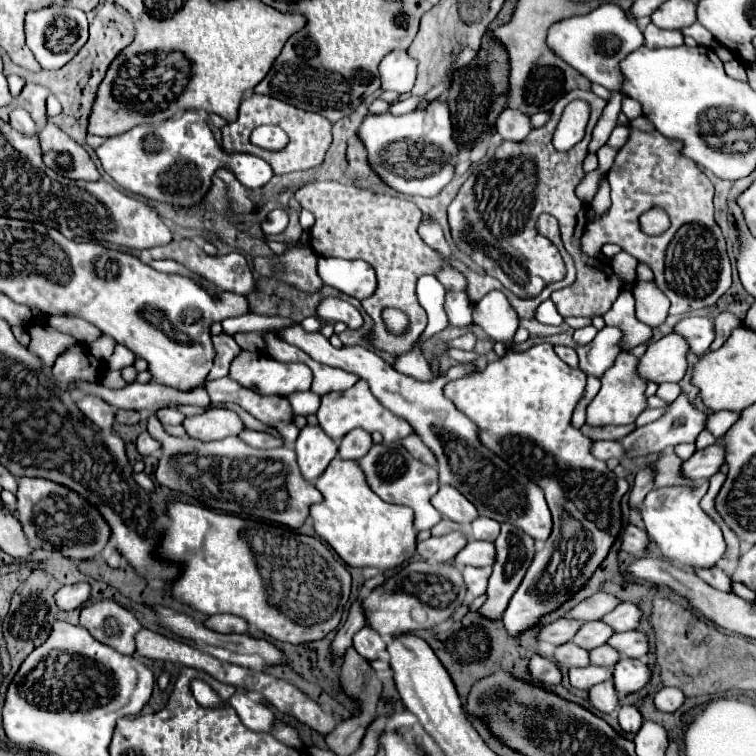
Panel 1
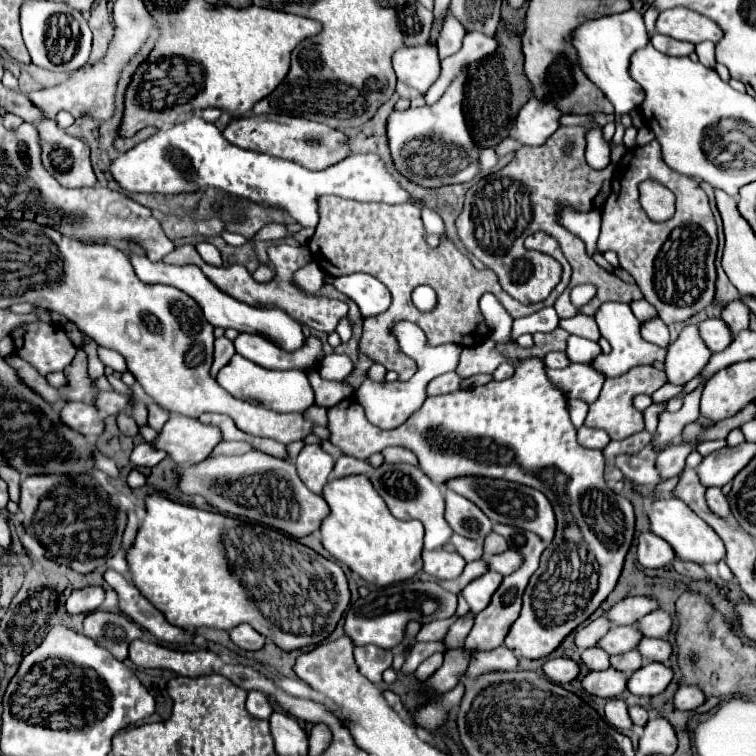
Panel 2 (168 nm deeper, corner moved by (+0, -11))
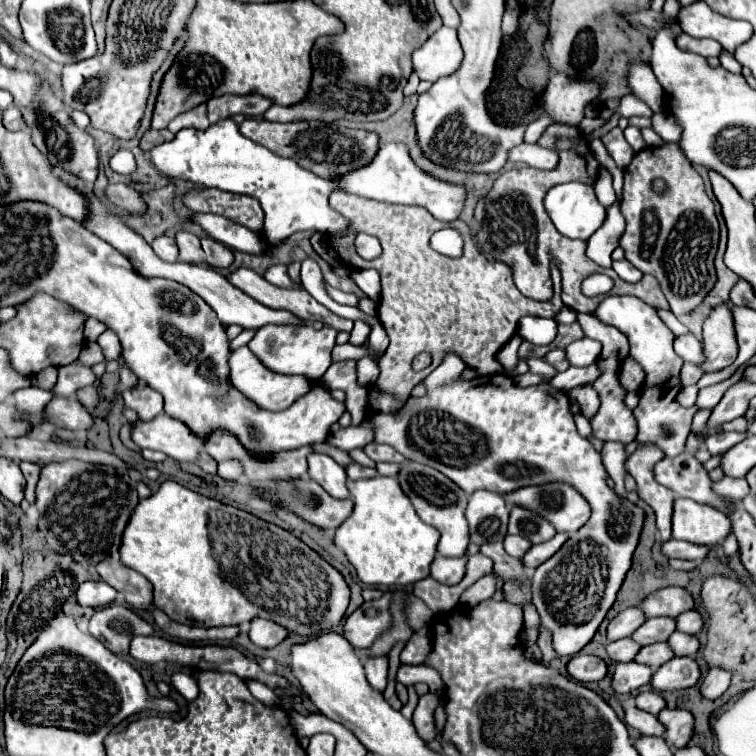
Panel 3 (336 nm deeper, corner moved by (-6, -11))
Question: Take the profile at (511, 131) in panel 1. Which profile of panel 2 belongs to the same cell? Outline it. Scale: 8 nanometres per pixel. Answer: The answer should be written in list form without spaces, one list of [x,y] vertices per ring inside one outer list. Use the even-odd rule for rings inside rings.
[[[535,96],[521,108],[513,136],[525,146],[541,146],[557,128],[563,112],[557,112],[553,104],[545,104]]]

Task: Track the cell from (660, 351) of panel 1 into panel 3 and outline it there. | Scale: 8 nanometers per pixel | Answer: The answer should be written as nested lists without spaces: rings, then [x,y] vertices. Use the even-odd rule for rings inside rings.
[[[721,304],[717,308],[713,308],[713,312],[707,316],[707,320],[703,322],[703,366],[699,364],[699,368],[703,372],[717,372],[723,370],[727,366],[733,364],[735,360],[735,332],[731,328],[731,312],[729,312],[731,304]]]

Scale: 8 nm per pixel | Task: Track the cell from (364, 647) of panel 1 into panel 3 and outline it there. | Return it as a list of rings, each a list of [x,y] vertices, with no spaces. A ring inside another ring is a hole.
[[[367,656],[363,658],[363,668],[367,674],[369,684],[383,692],[387,686],[387,668],[389,668],[389,656]]]

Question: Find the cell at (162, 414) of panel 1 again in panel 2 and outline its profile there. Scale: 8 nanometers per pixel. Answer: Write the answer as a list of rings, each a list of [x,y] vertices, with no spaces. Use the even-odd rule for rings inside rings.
[[[151,402],[149,406],[147,406],[147,410],[149,410],[149,416],[147,416],[147,422],[149,422],[149,426],[151,428],[155,428],[157,432],[163,428],[163,424],[167,422],[167,418],[169,418],[169,412],[165,412],[161,406],[157,406],[155,402]]]

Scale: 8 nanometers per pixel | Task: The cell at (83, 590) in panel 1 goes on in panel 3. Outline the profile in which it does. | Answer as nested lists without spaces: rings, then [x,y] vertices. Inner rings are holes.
[[[83,582],[77,588],[77,602],[81,606],[91,606],[91,608],[105,608],[113,604],[117,598],[117,590],[109,586],[107,582]]]

